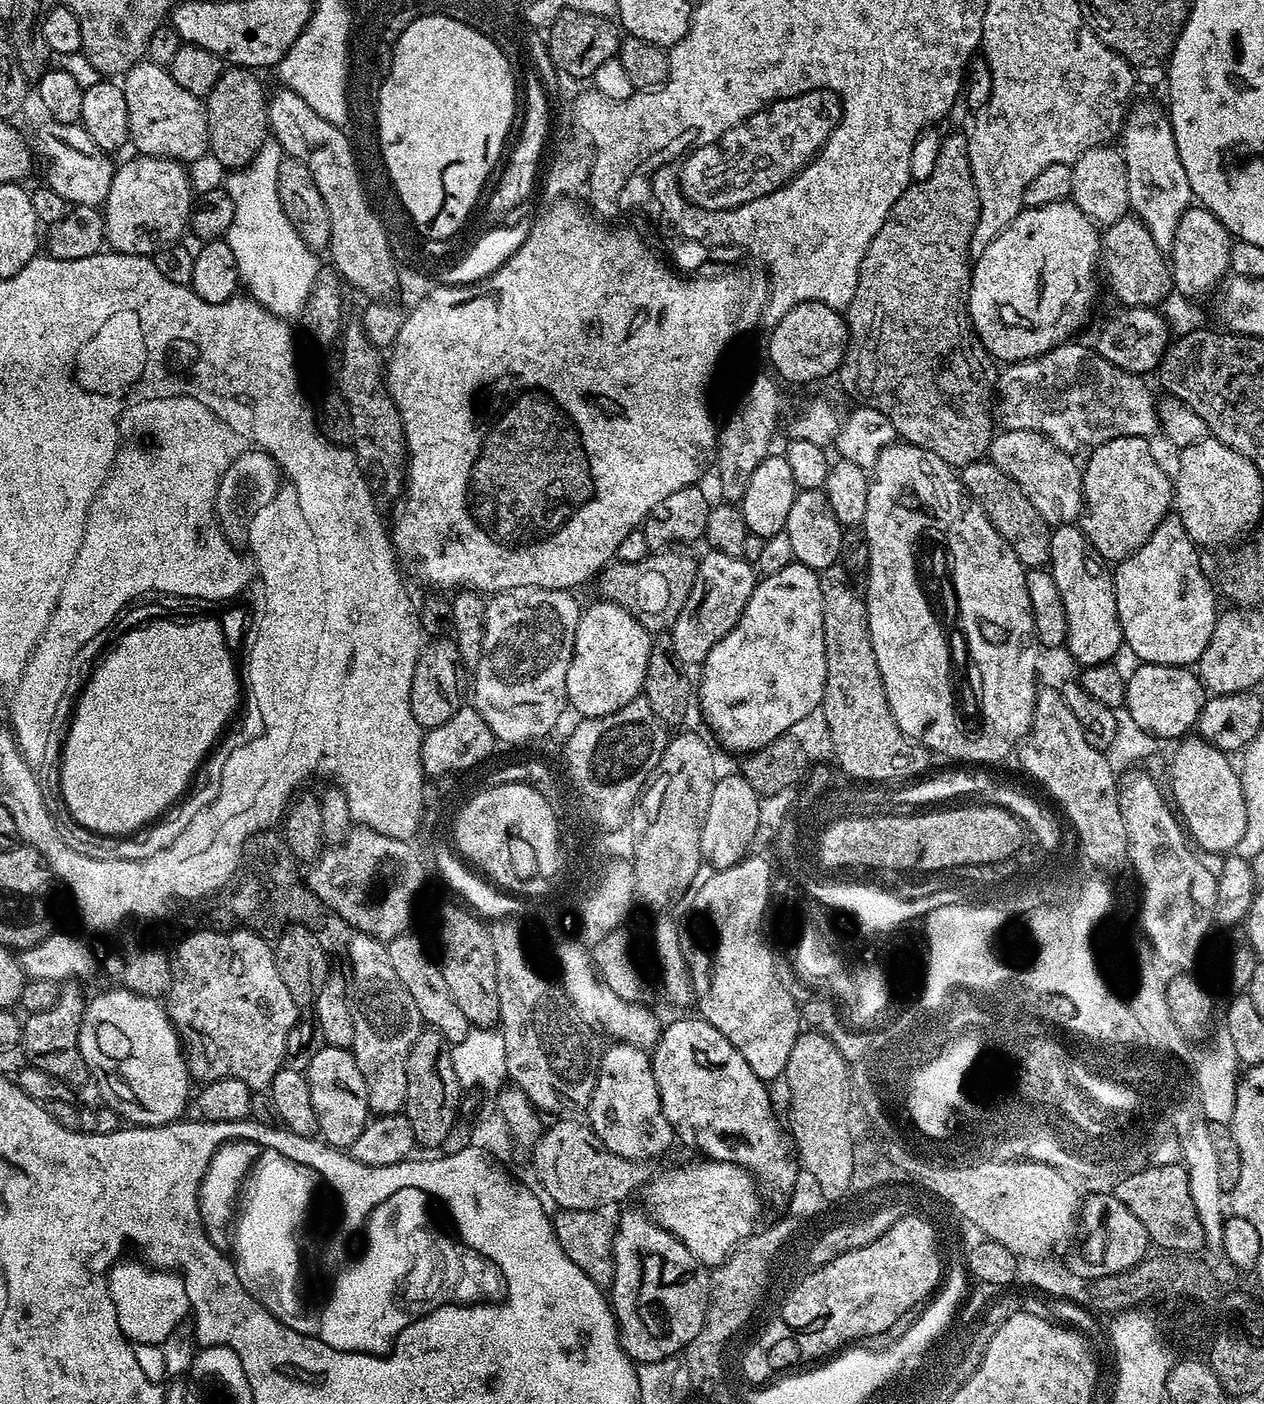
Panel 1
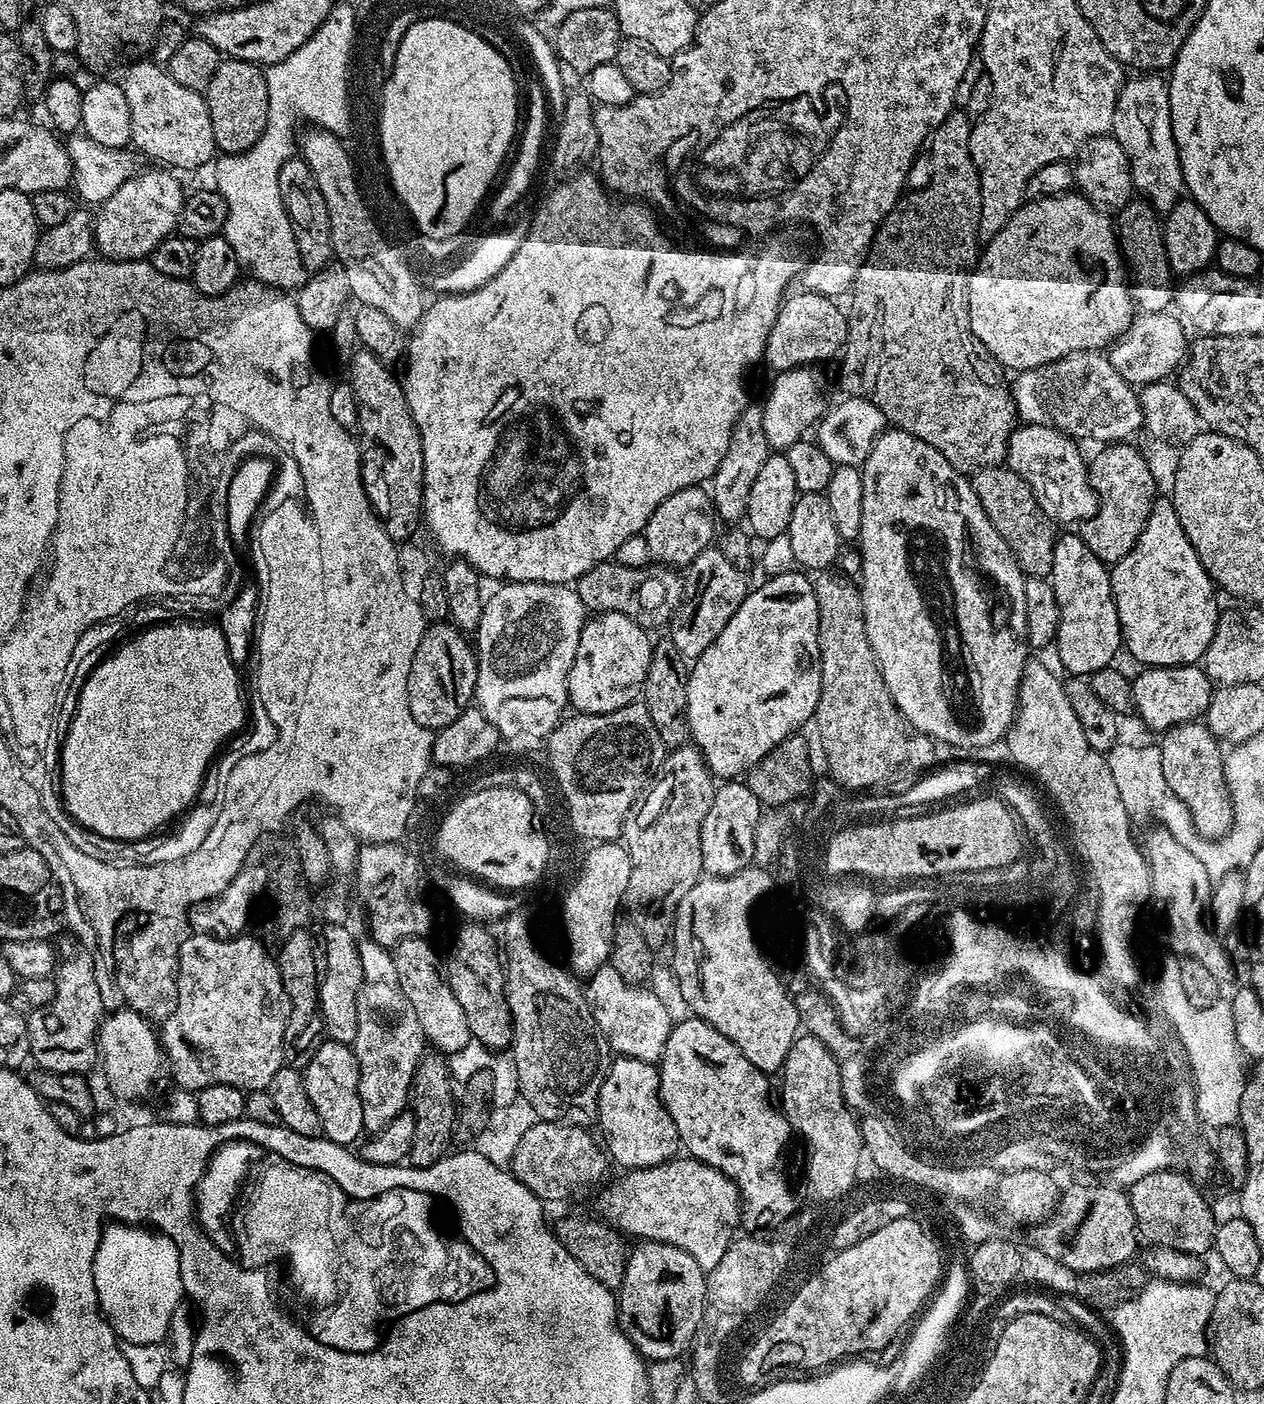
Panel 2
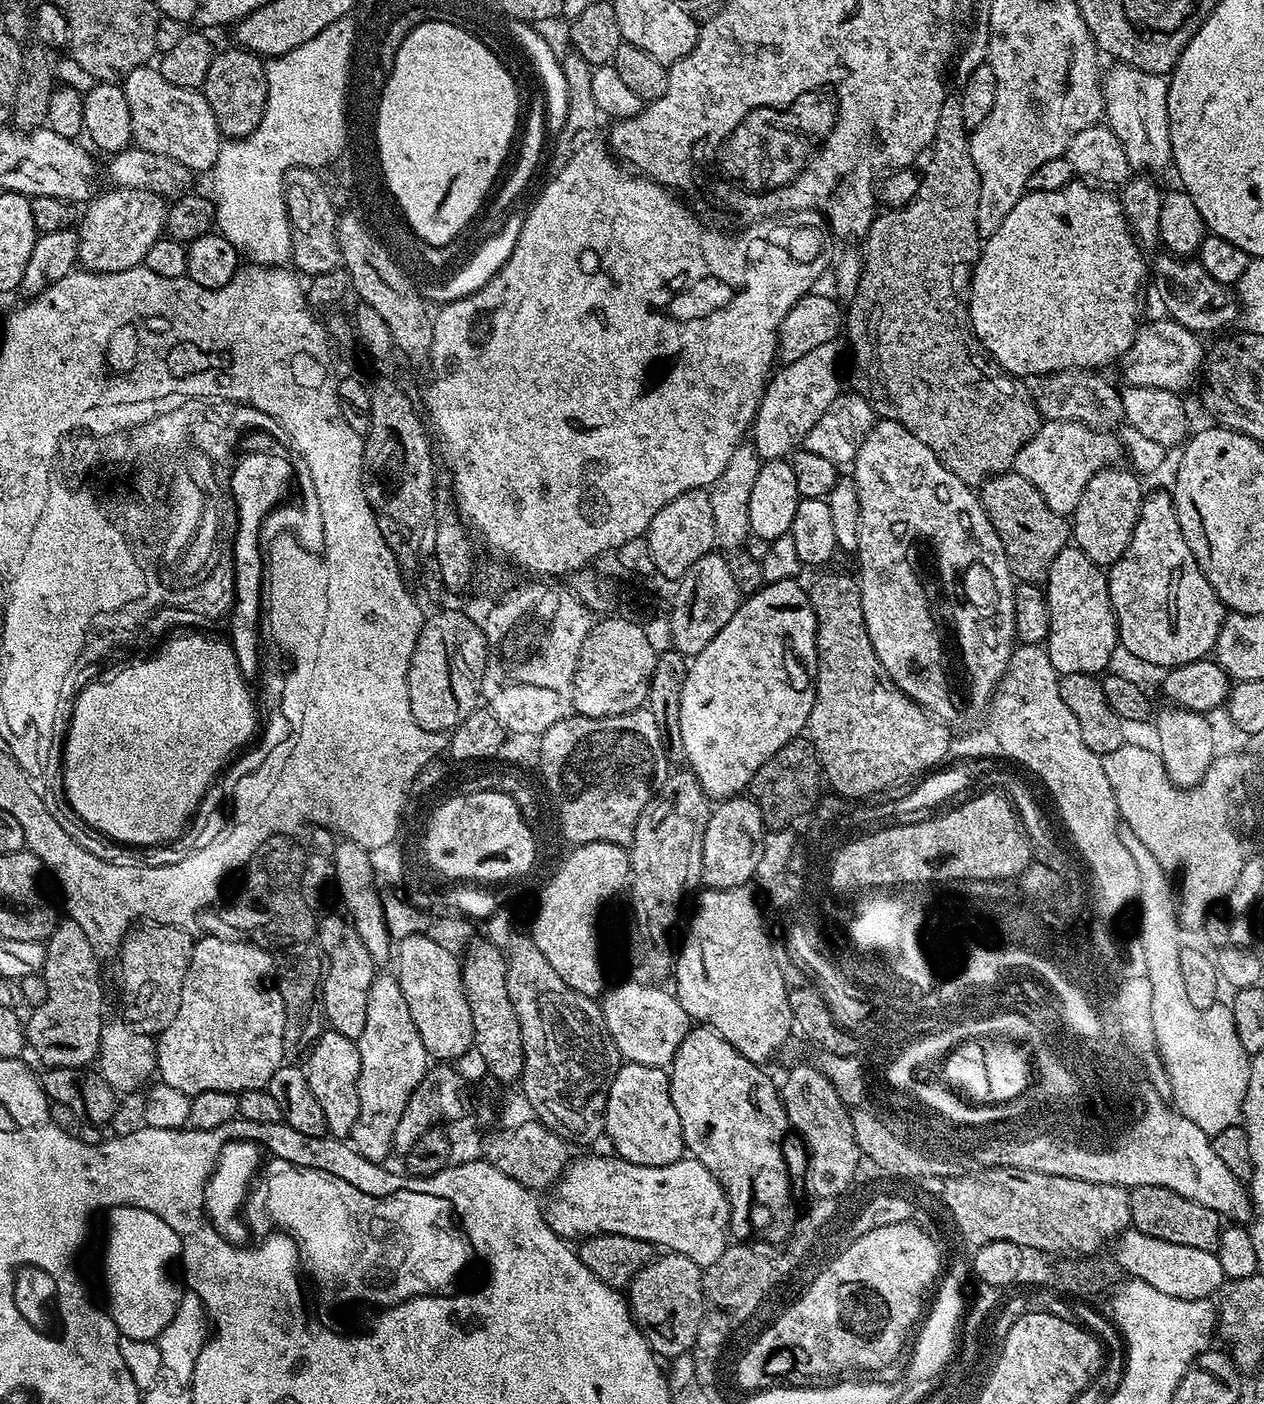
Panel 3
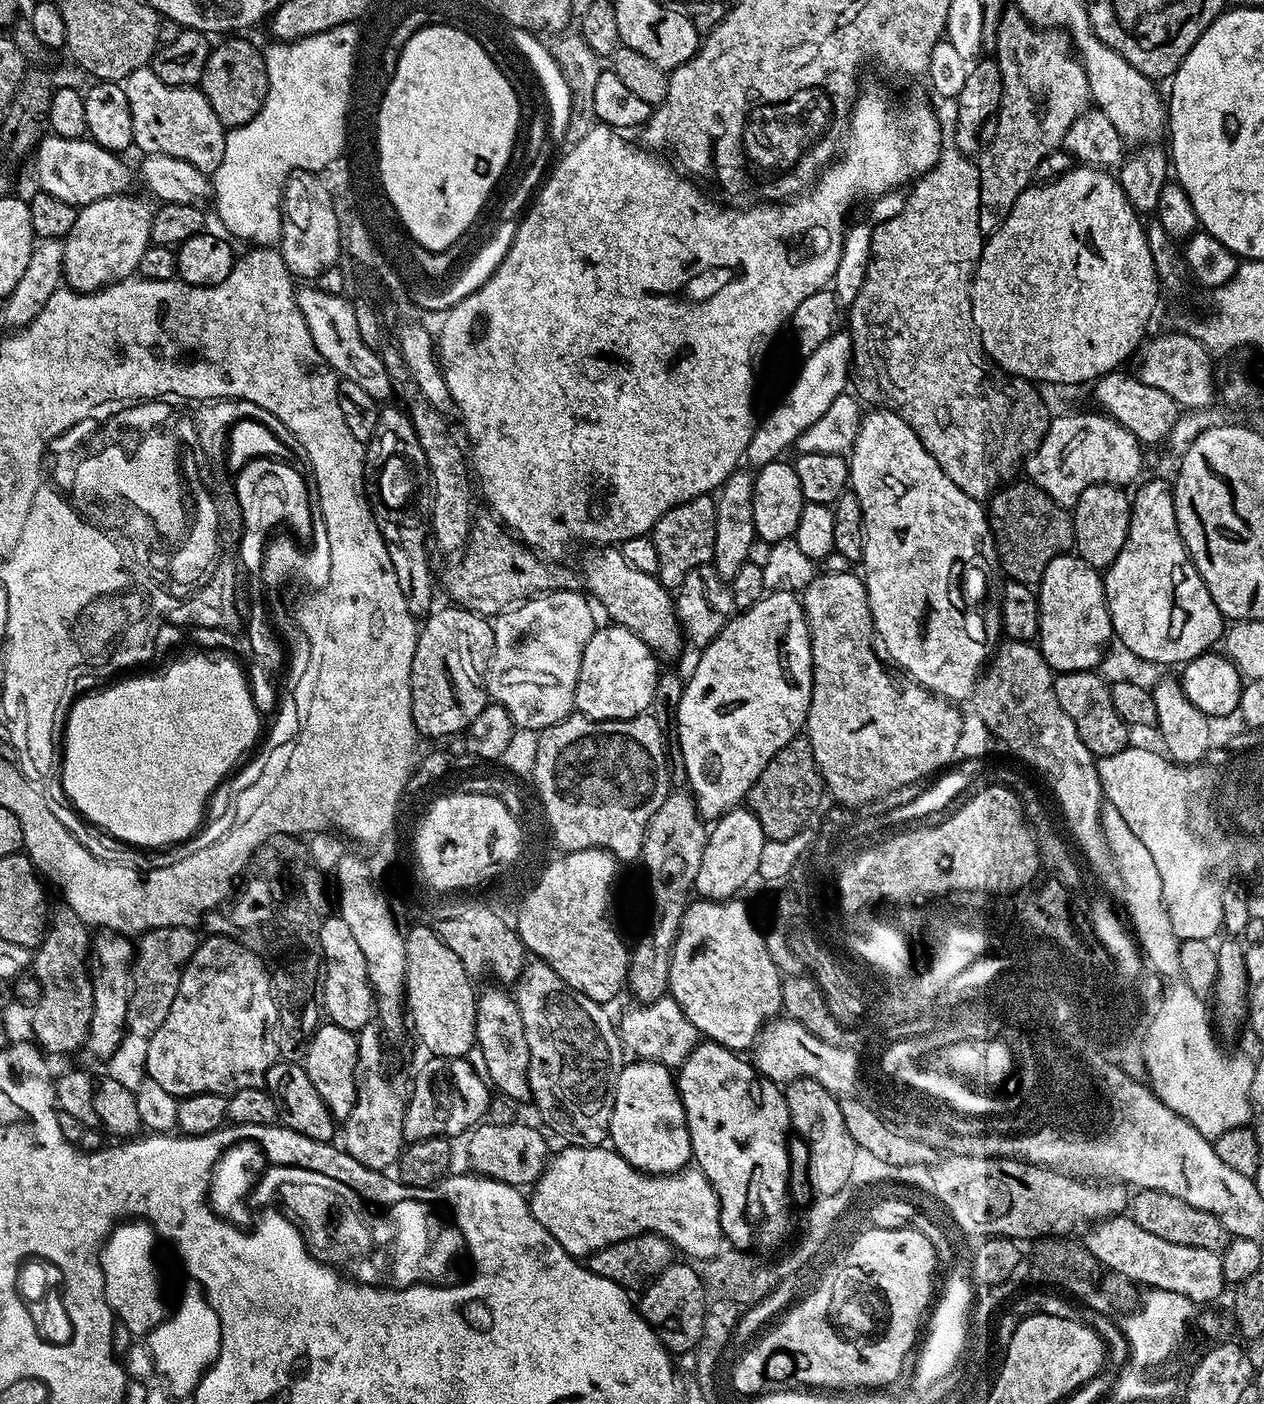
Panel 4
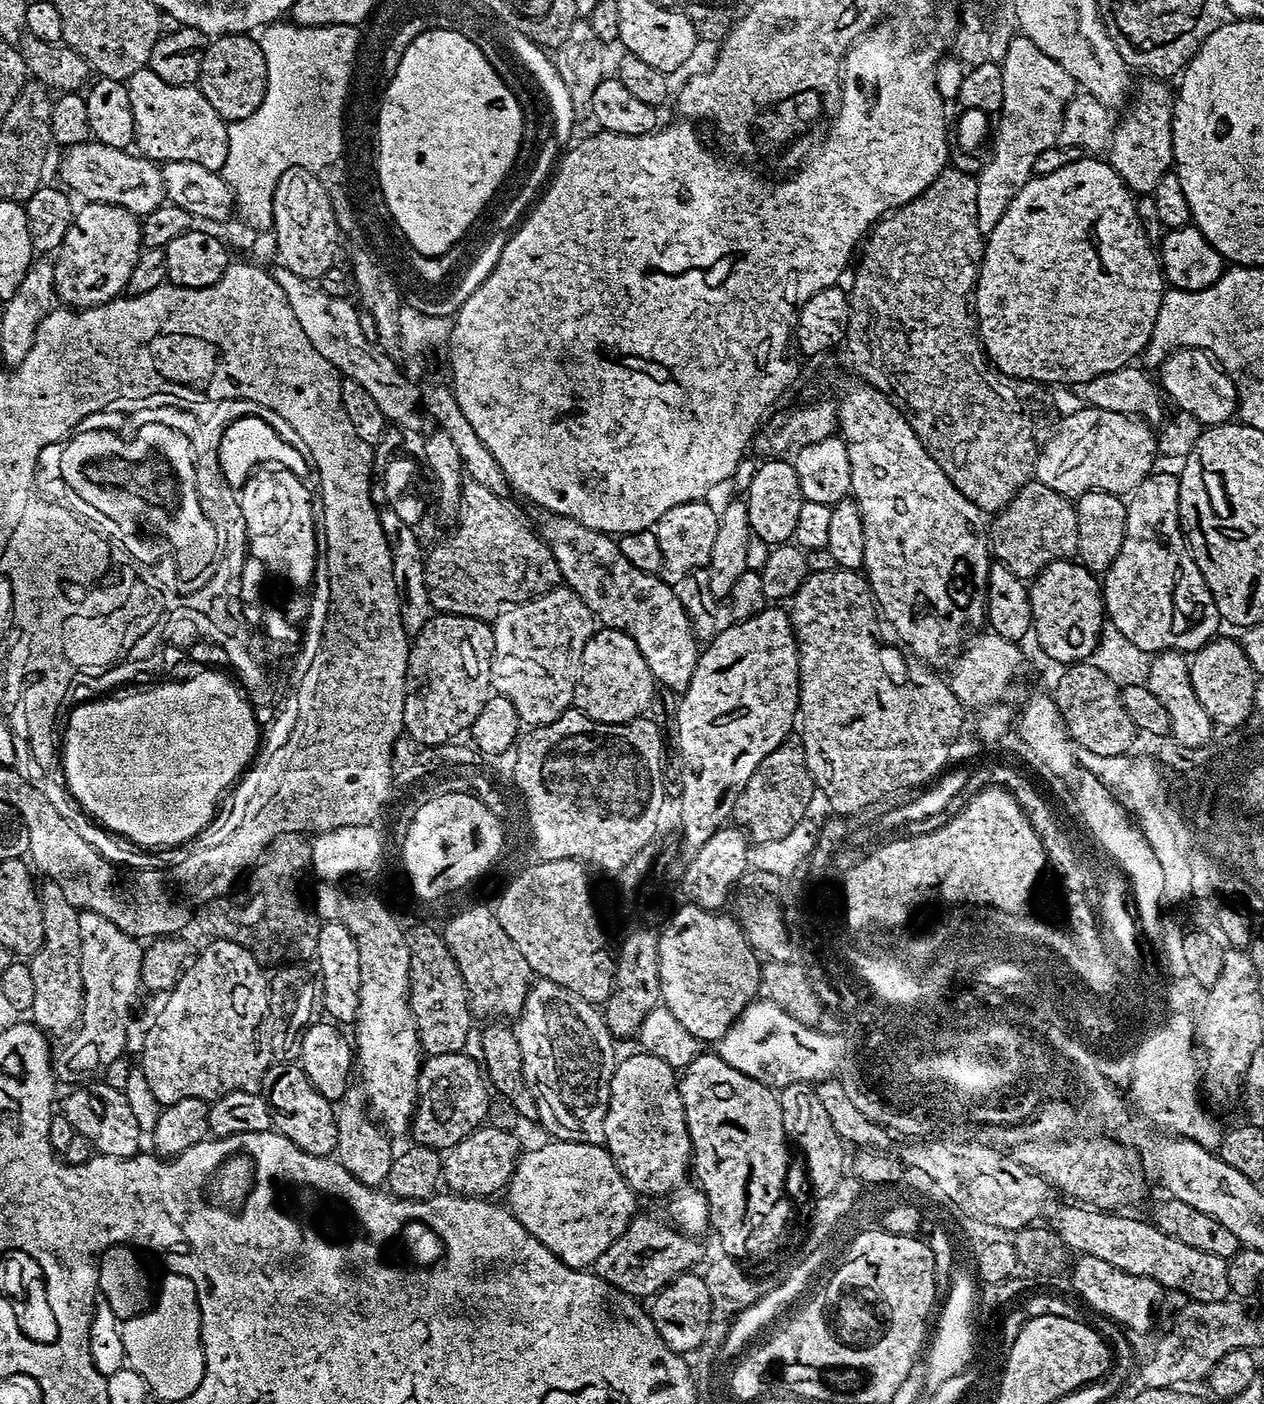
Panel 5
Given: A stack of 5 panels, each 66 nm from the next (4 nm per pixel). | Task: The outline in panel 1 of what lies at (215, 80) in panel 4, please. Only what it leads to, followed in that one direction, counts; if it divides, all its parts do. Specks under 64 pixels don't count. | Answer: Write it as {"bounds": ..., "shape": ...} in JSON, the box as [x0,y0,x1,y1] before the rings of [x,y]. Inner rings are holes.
{"bounds":[206,67,270,170],"shape":[[[225,67],[218,82],[214,82],[214,90],[210,90],[206,97],[210,156],[213,156],[224,170],[246,167],[270,138],[269,93],[264,92],[264,84],[256,76],[259,75],[250,68]]]}

